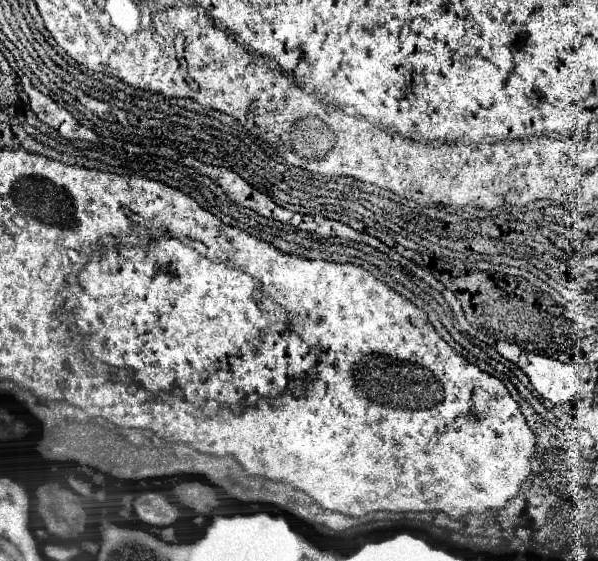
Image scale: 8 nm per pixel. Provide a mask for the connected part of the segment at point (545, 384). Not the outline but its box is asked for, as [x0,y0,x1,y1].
[483,340,579,404]

